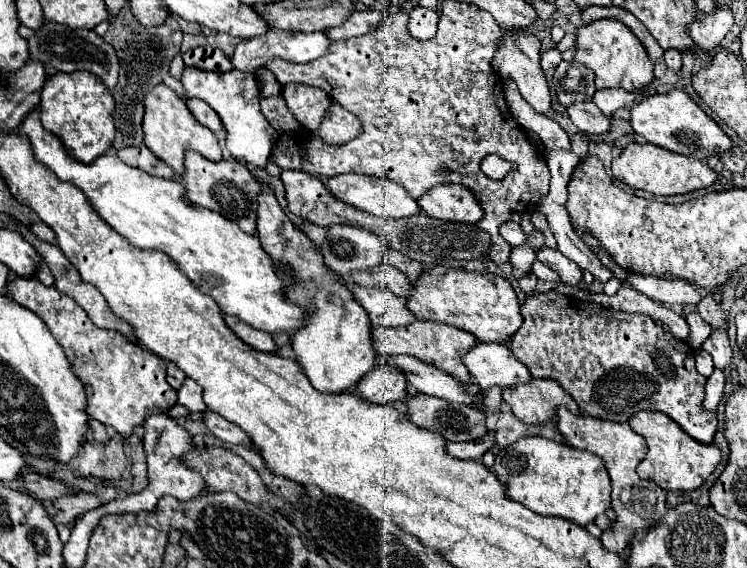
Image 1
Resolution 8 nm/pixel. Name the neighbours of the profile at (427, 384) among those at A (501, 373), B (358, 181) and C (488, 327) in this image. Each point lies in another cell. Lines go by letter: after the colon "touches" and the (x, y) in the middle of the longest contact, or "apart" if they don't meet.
A: touches (478, 386)
B: apart
C: apart

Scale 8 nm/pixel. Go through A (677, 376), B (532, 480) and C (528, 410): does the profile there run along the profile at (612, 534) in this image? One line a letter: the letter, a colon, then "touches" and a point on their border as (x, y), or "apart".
A: touches (603, 419)
B: touches (601, 460)
C: touches (563, 406)

